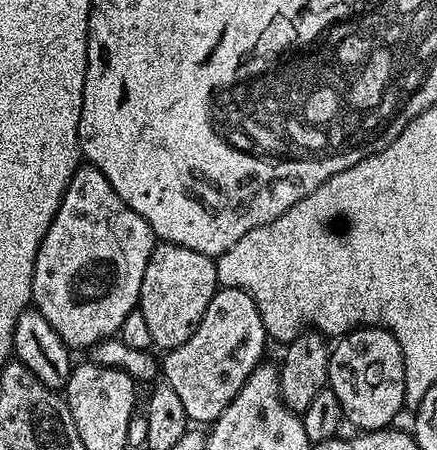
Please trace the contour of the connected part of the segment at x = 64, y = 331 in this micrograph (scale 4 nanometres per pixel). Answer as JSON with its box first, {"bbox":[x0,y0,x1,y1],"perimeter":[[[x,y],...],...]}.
{"bbox":[32,167,155,350],"perimeter":[[[78,167],[37,251],[32,307],[38,308],[43,318],[51,322],[55,334],[63,338],[68,348],[92,350],[99,342],[116,337],[123,326],[123,318],[138,307],[143,270],[147,270],[154,247],[155,237],[151,226],[147,226],[147,222],[139,218],[139,214],[135,214],[135,210],[131,210],[131,206],[127,206],[119,194],[115,194],[111,182],[107,182],[97,168]]]}

